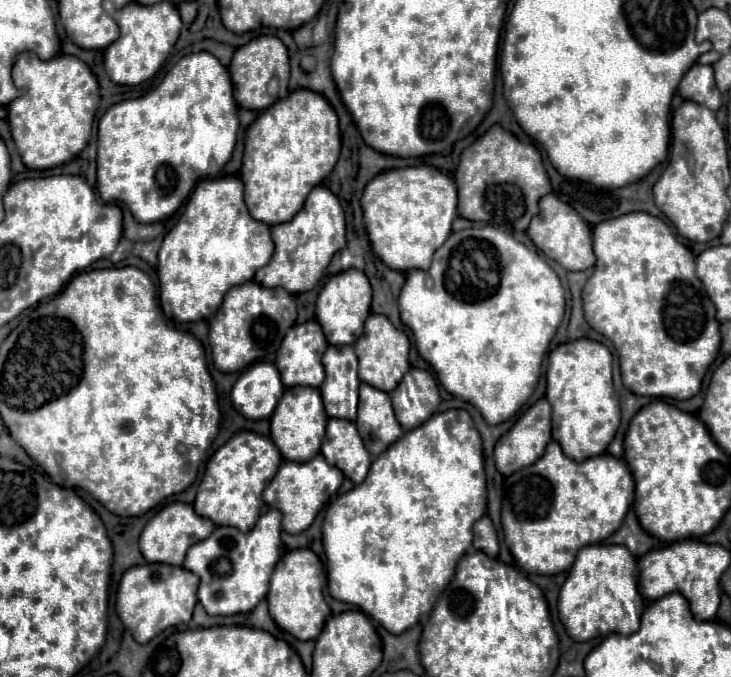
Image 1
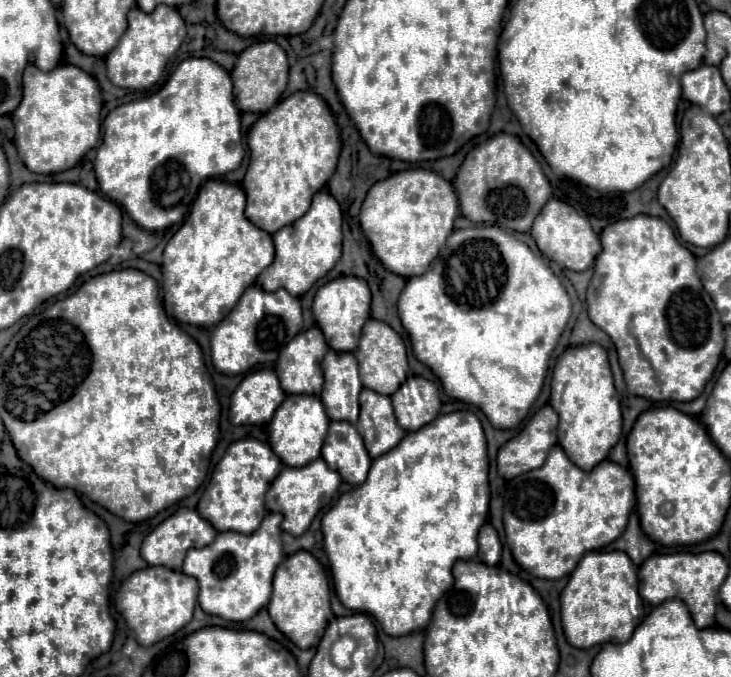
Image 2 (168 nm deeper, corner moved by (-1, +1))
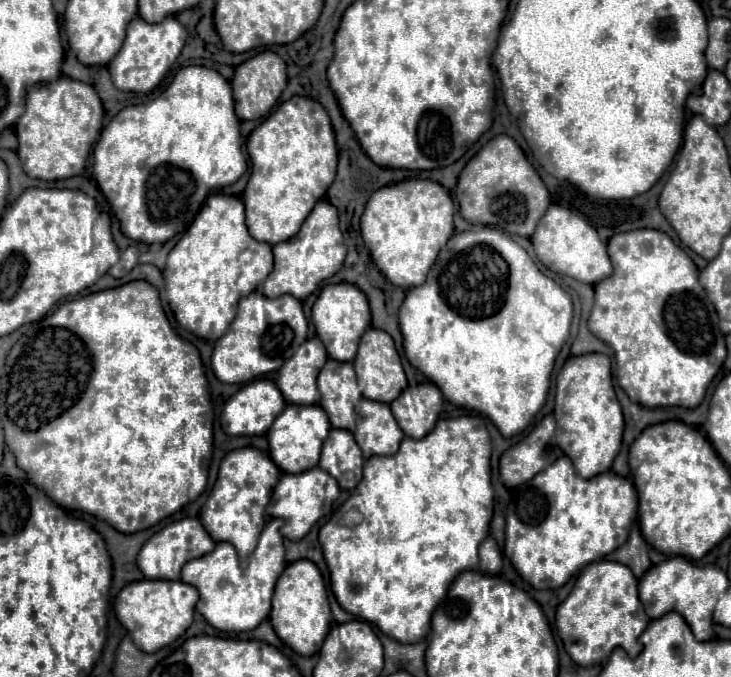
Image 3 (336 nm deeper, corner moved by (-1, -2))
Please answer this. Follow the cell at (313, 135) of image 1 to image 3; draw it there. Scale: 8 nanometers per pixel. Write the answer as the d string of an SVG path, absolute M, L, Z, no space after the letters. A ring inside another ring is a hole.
M292 97L284 101L268 119L264 119L248 137L246 151L252 161L252 175L244 189L244 205L246 205L246 225L254 239L264 241L268 245L276 245L280 241L290 239L300 231L300 225L312 211L312 207L324 199L326 189L334 181L338 149L334 141L334 129L324 107L308 97Z

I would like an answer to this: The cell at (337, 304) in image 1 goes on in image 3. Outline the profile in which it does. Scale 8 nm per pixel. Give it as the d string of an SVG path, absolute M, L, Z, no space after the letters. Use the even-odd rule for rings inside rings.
M350 283L326 285L312 307L312 321L316 325L316 333L320 341L328 351L328 357L334 361L348 363L356 357L360 335L370 327L368 299L356 285L350 285Z

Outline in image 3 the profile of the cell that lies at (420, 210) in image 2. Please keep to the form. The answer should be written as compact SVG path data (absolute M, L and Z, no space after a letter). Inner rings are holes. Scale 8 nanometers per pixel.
M408 179L382 187L370 197L360 221L360 231L376 267L386 275L386 279L396 287L412 289L424 283L438 251L452 237L452 217L454 203L440 183Z

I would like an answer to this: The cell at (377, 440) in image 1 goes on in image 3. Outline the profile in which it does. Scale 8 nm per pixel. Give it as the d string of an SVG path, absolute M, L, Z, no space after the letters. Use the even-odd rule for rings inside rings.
M360 399L356 405L356 431L354 439L364 453L364 459L374 455L394 455L404 439L392 411L386 403L376 403L372 399Z

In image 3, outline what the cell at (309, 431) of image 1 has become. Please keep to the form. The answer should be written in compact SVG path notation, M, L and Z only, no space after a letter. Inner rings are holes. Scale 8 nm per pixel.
M286 405L284 411L274 419L270 431L268 431L268 443L270 443L270 457L276 463L276 467L284 473L300 473L308 471L318 465L320 459L320 447L324 439L328 437L330 423L328 415L324 415L324 409L320 405Z

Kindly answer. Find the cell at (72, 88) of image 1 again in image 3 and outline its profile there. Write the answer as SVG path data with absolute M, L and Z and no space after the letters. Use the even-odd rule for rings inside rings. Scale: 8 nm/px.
M60 77L56 83L40 83L28 91L26 113L16 123L20 141L18 157L30 177L44 181L68 179L82 173L88 153L102 131L102 101L92 85Z

